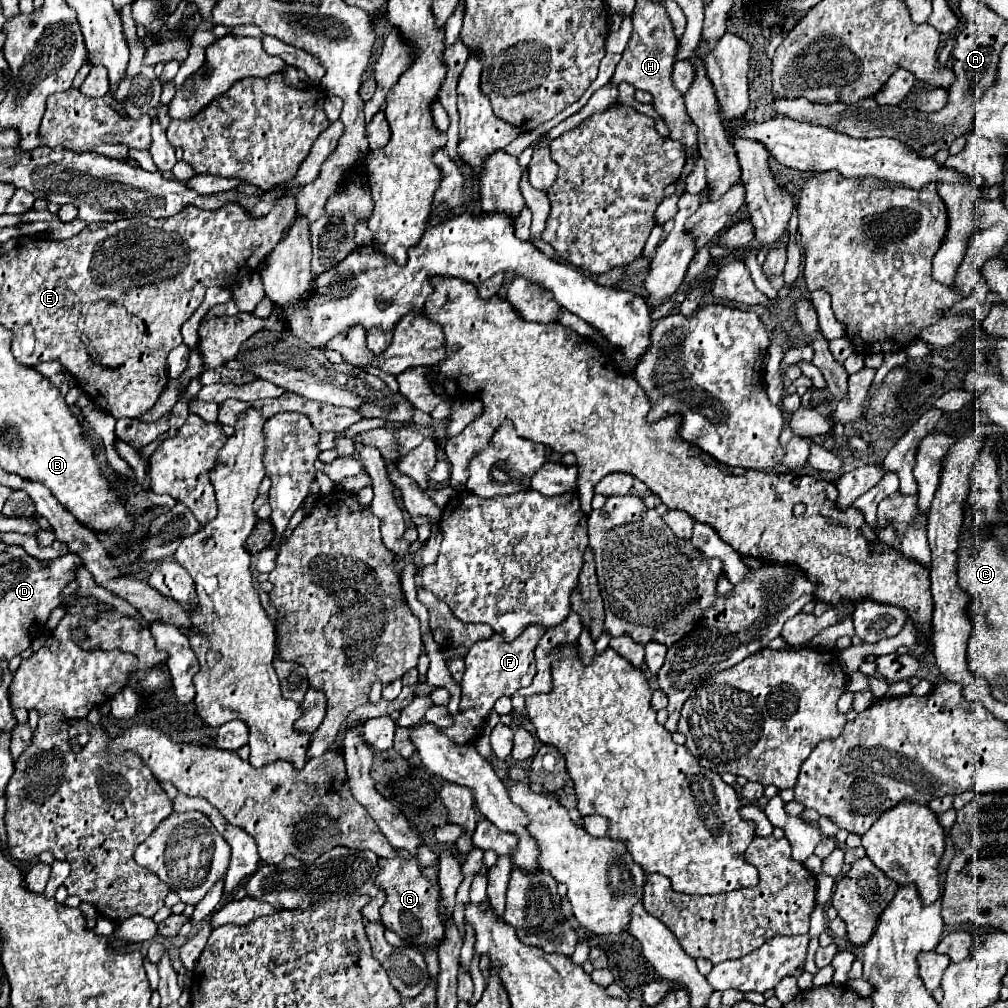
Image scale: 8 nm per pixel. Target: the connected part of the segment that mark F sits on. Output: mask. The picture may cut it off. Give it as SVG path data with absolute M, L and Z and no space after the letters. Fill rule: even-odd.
M527 626L521 636L513 642L505 642L501 634L493 632L489 638L475 642L465 656L465 674L461 680L461 714L455 716L455 724L449 730L449 738L457 744L469 744L479 736L479 730L493 708L495 700L501 696L515 694L521 686L529 686L535 674L535 646L545 634L545 626Z

